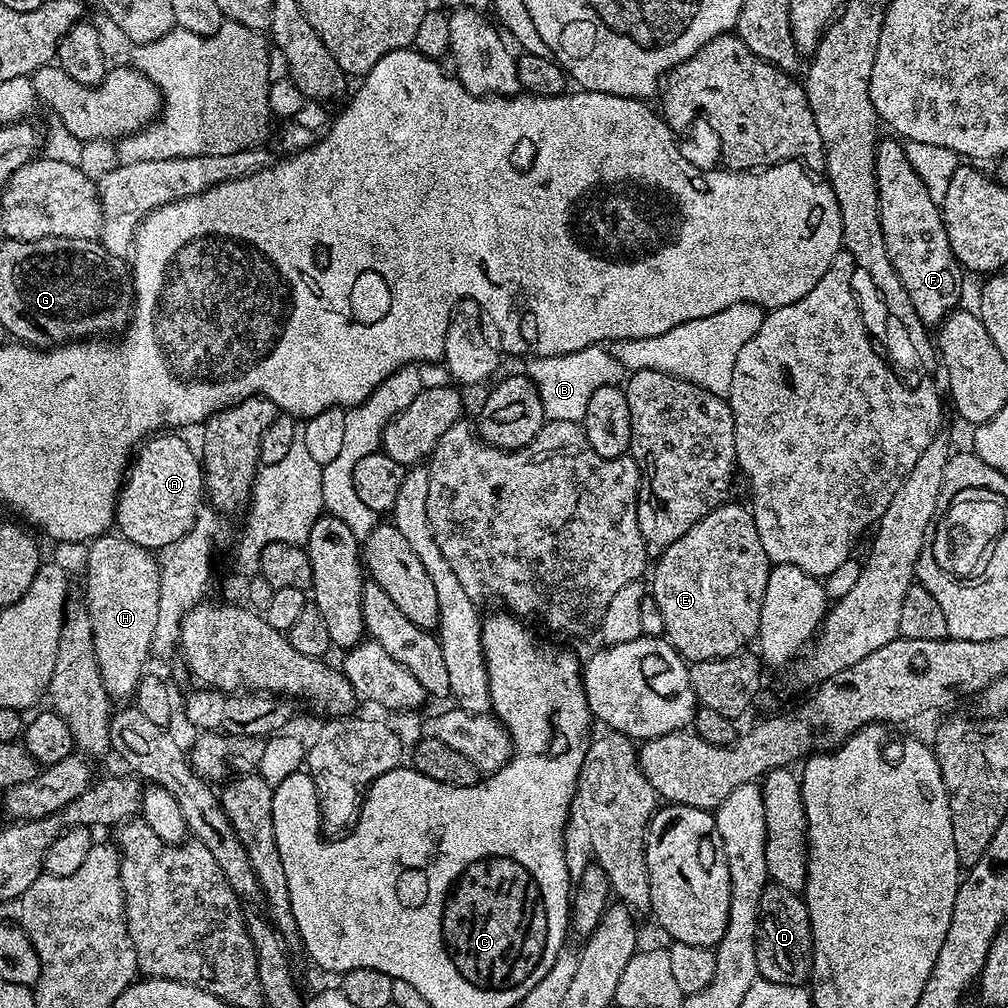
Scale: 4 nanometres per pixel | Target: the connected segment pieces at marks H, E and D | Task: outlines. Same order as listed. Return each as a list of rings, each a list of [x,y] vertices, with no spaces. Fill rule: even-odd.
[[[105,534],[96,537],[87,545],[88,565],[84,568],[84,594],[88,612],[92,616],[94,630],[94,654],[98,658],[98,670],[106,686],[109,697],[116,702],[124,702],[135,697],[136,688],[143,679],[152,656],[151,639],[158,621],[158,594],[160,564],[151,551],[119,534]]]
[[[725,502],[719,504],[706,518],[694,522],[678,542],[674,542],[655,561],[652,572],[650,595],[662,610],[664,636],[685,661],[721,660],[727,656],[738,656],[745,651],[748,643],[757,639],[760,631],[762,598],[766,594],[766,582],[773,570],[766,550],[762,550],[760,525],[740,504]]]
[[[769,883],[760,903],[760,935],[756,942],[758,976],[779,984],[803,985],[812,974],[812,927],[801,893]]]

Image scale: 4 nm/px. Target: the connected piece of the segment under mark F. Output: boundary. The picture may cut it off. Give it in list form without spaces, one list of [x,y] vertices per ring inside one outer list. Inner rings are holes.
[[[881,139],[876,146],[876,177],[878,178],[878,194],[880,195],[880,217],[882,218],[882,238],[886,242],[886,254],[890,254],[890,262],[894,266],[894,270],[898,274],[898,278],[902,282],[902,286],[906,286],[906,294],[910,294],[910,302],[914,302],[914,310],[918,310],[918,318],[922,318],[922,322],[929,326],[938,326],[941,322],[957,311],[960,300],[960,287],[964,284],[965,273],[962,271],[960,264],[954,258],[954,250],[950,250],[950,238],[946,238],[946,226],[942,215],[941,205],[934,202],[934,198],[930,198],[930,193],[926,191],[926,186],[922,186],[922,178],[918,178],[914,166],[910,166],[910,162],[904,153],[904,144],[899,139],[892,140]]]

